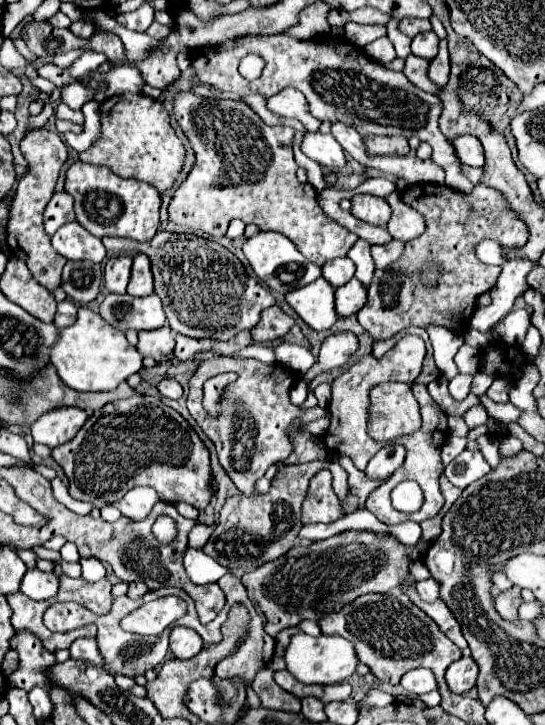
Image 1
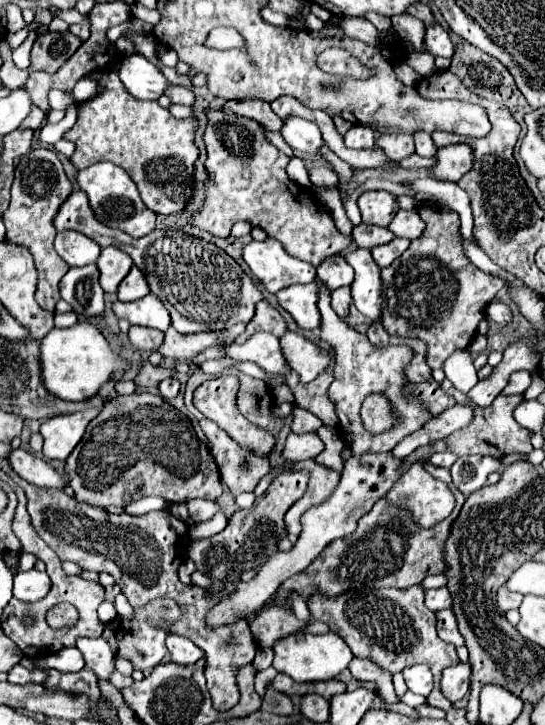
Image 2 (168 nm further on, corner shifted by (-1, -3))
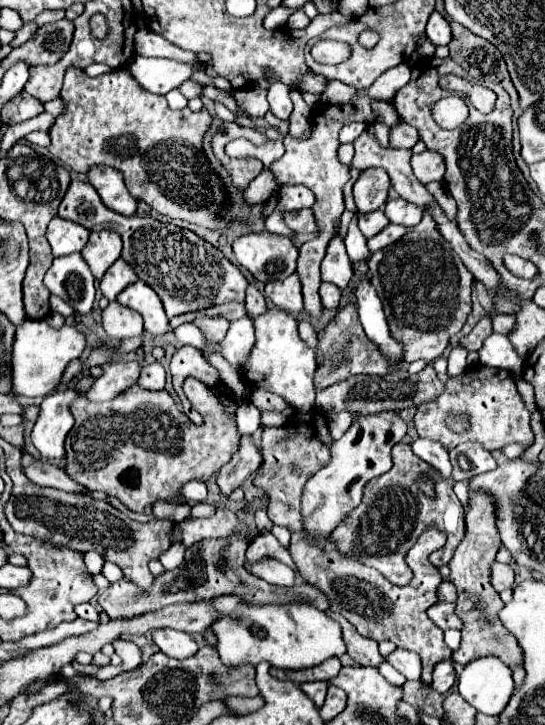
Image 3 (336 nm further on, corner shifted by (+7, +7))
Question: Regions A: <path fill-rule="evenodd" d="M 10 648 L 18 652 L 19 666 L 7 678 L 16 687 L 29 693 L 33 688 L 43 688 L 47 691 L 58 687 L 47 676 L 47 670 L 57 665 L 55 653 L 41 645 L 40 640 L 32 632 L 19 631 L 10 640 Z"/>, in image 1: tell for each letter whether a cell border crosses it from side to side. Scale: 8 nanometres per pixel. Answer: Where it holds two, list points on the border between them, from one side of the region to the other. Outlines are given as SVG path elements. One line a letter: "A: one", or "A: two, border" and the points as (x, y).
A: one

